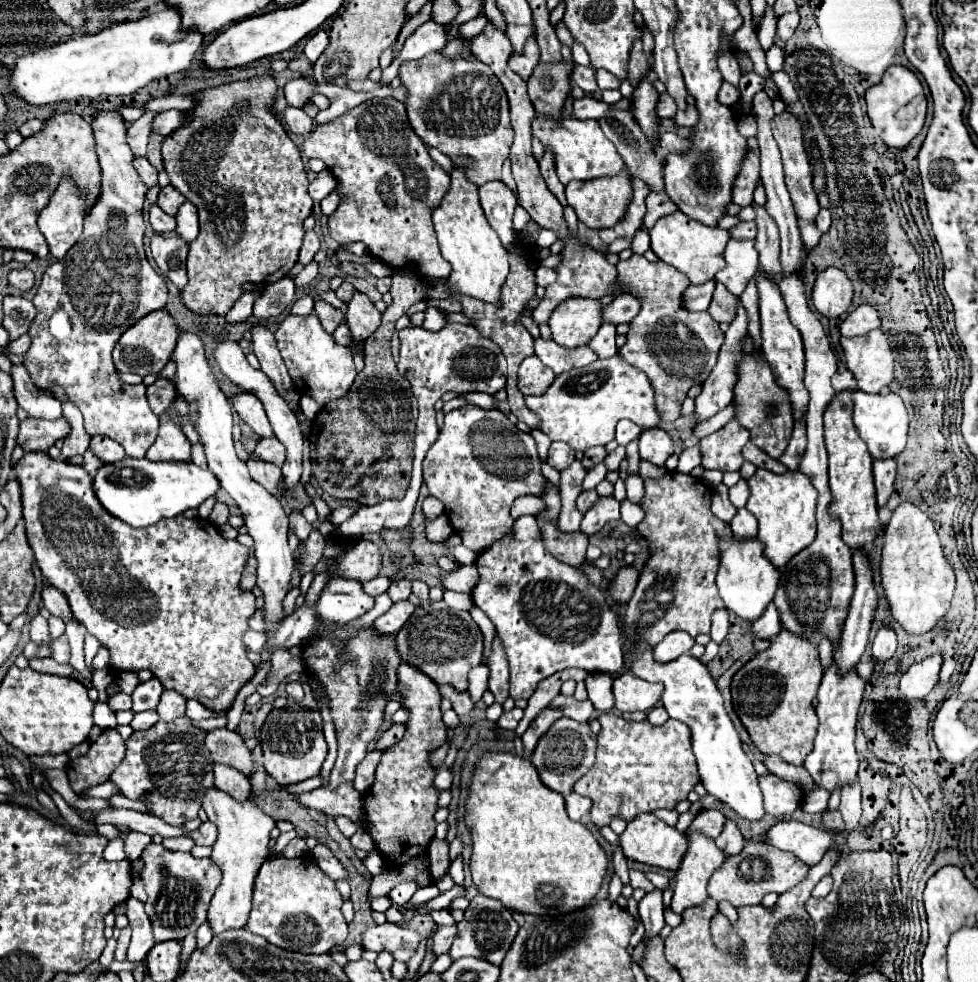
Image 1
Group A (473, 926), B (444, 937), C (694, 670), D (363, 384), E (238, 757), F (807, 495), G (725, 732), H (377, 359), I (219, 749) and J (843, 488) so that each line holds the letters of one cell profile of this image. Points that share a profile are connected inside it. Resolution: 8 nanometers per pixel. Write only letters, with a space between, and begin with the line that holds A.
A
B
C G
D H
E I
F
J

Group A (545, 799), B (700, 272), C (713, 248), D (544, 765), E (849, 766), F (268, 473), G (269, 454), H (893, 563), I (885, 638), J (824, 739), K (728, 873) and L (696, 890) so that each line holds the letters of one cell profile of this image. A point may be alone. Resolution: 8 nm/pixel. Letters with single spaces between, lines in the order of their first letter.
A
B C
D
E J
F
G
H
I
K
L

